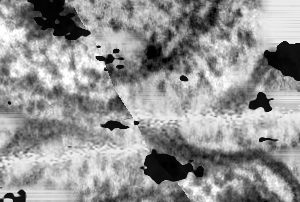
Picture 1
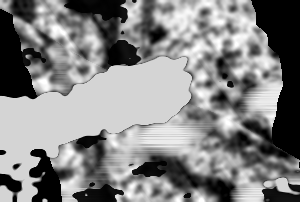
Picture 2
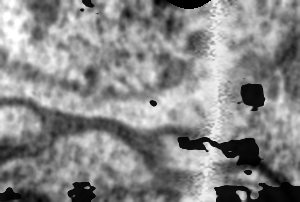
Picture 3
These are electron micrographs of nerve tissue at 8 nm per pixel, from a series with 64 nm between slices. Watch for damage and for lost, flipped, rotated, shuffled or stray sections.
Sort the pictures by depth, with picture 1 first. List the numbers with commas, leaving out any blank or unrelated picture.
1, 3, 2

